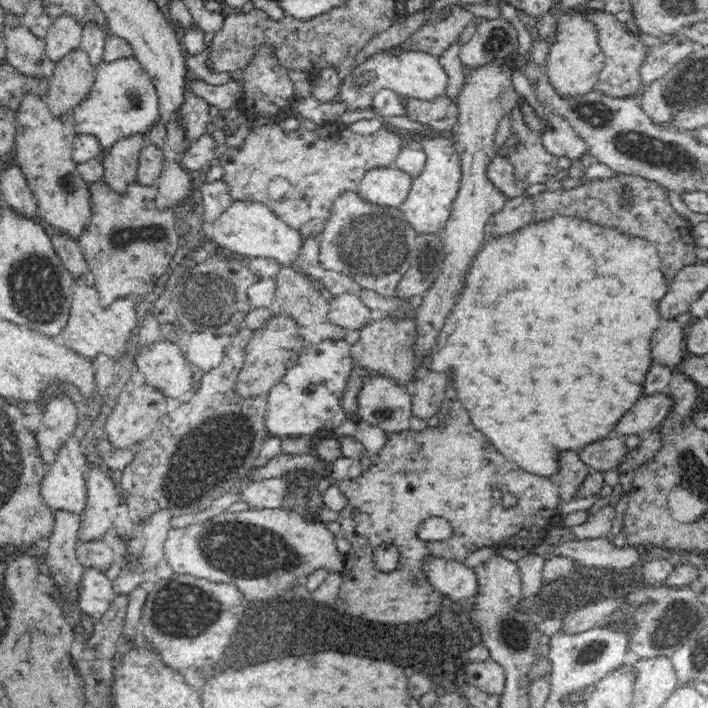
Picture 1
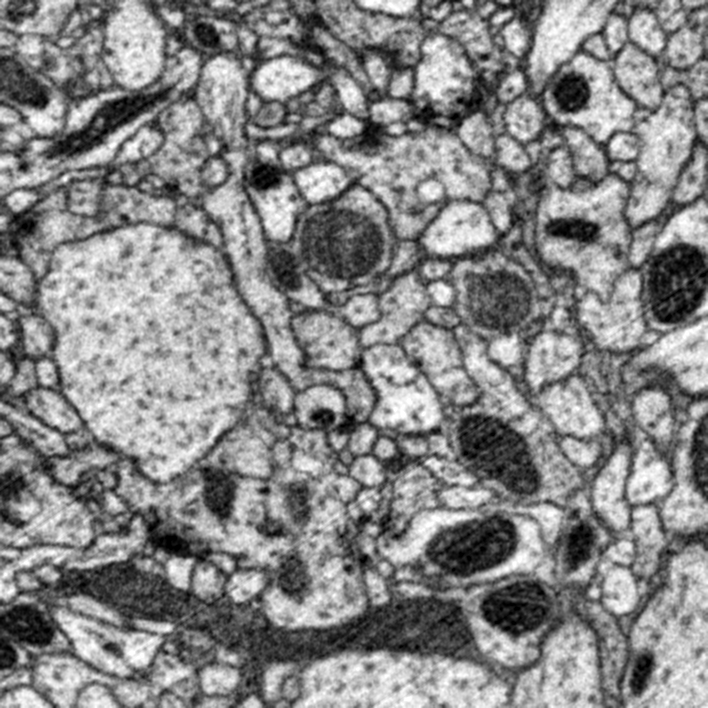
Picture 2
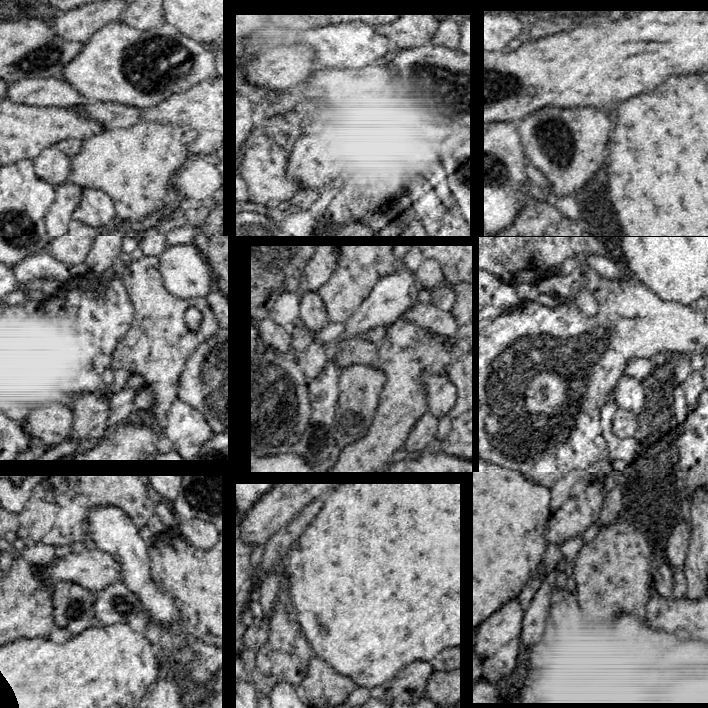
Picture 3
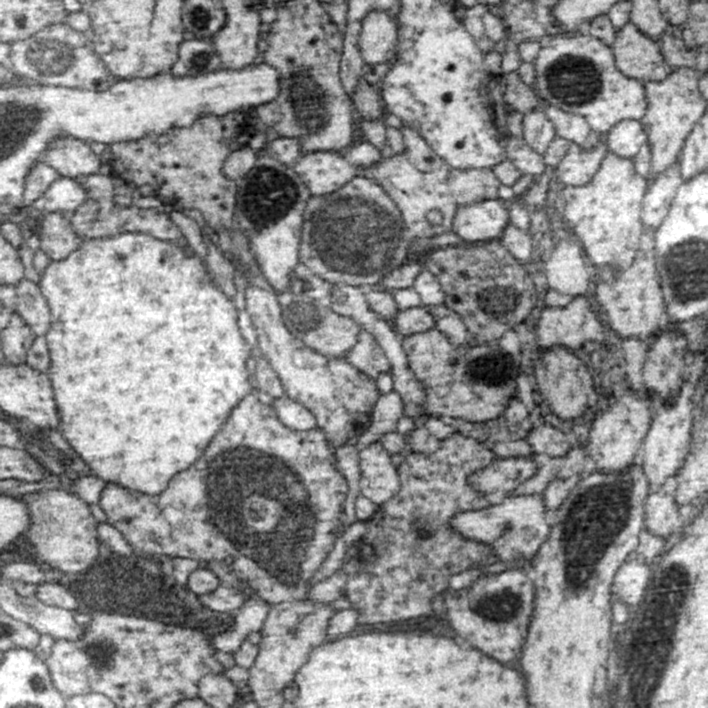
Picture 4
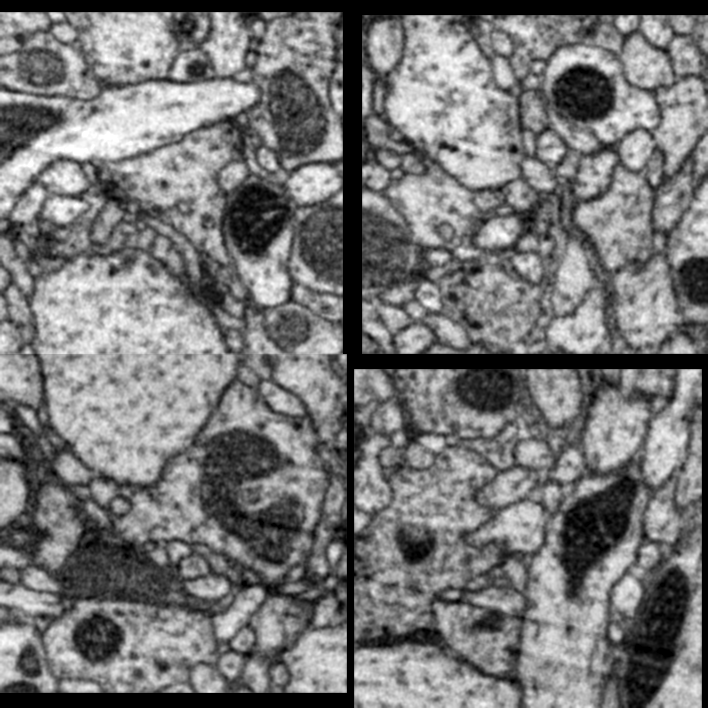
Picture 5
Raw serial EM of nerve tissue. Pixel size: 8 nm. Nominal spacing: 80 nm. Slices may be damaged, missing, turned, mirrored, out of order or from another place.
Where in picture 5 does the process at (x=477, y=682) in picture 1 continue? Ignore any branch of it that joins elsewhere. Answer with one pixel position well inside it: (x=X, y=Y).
(x=210, y=685)

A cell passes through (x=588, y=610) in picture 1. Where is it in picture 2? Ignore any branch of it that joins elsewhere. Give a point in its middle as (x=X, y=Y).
(x=84, y=604)

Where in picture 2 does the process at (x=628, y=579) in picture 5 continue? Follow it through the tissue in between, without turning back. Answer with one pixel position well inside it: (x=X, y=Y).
(x=619, y=592)

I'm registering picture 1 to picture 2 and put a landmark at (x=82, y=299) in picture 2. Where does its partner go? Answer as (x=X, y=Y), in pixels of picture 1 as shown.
(x=625, y=299)

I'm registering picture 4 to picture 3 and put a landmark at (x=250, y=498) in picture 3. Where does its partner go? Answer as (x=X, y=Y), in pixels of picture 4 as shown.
(x=258, y=225)

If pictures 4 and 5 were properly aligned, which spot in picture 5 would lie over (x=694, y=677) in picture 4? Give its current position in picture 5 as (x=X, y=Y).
(x=687, y=692)

